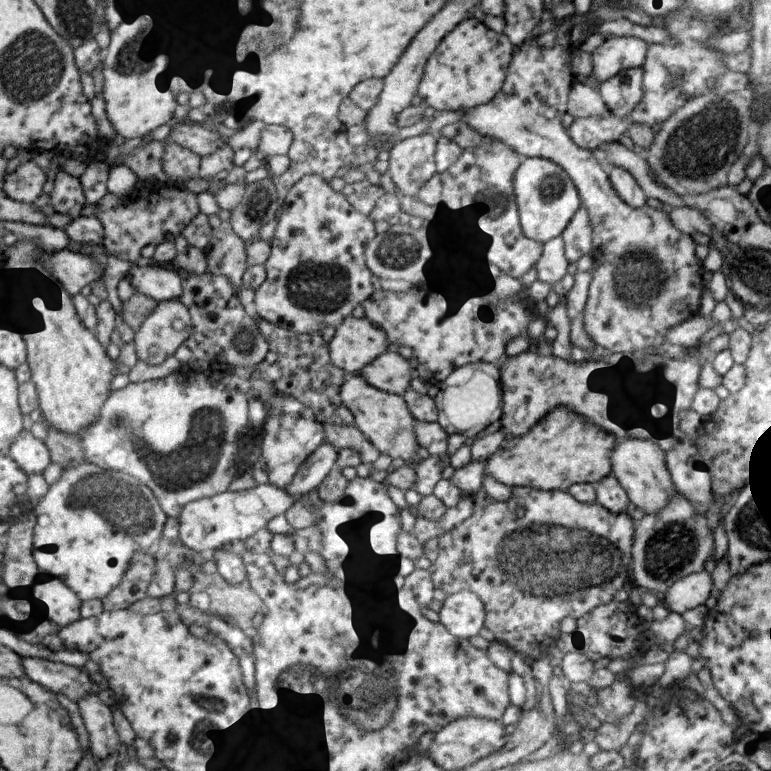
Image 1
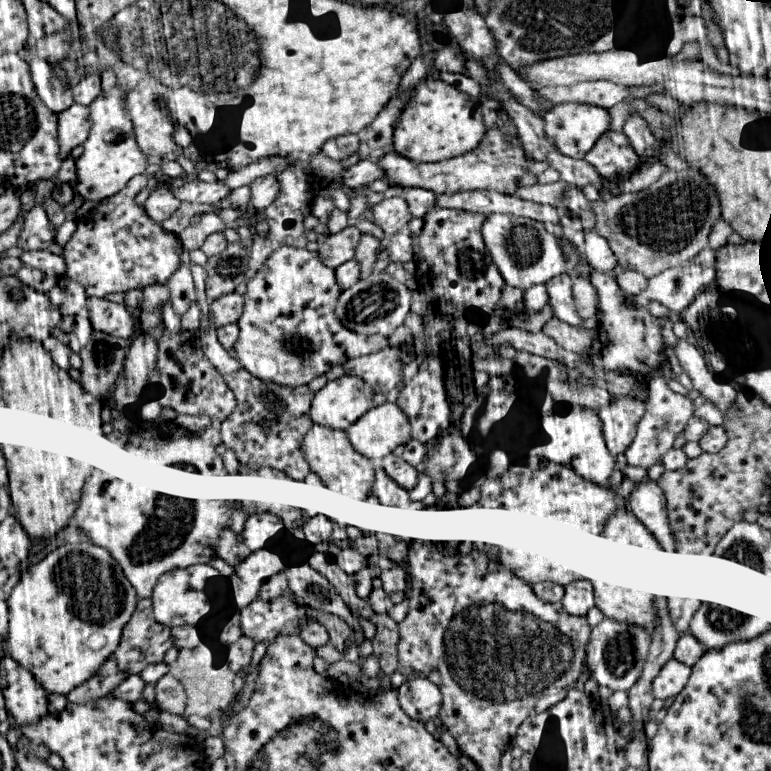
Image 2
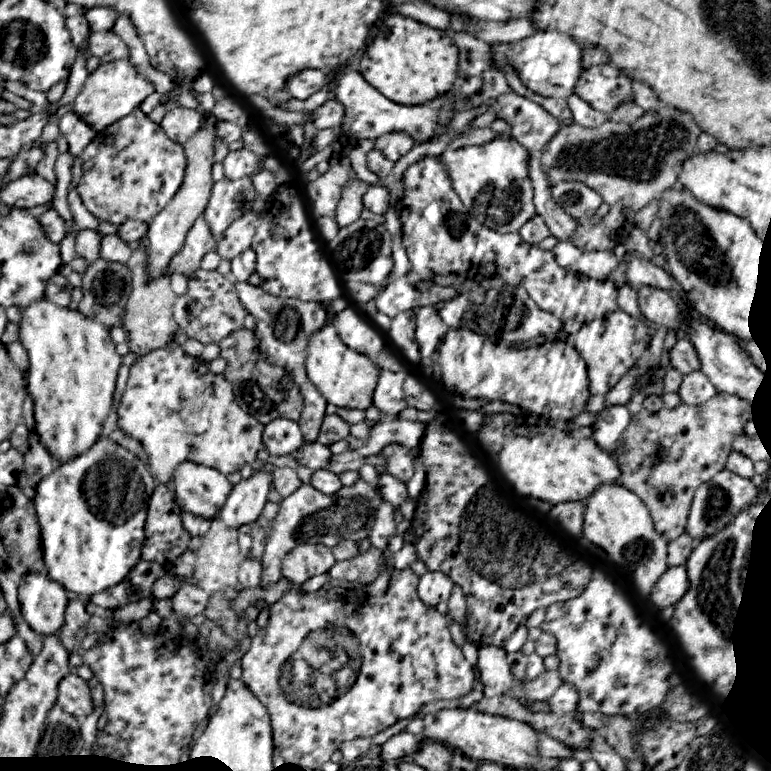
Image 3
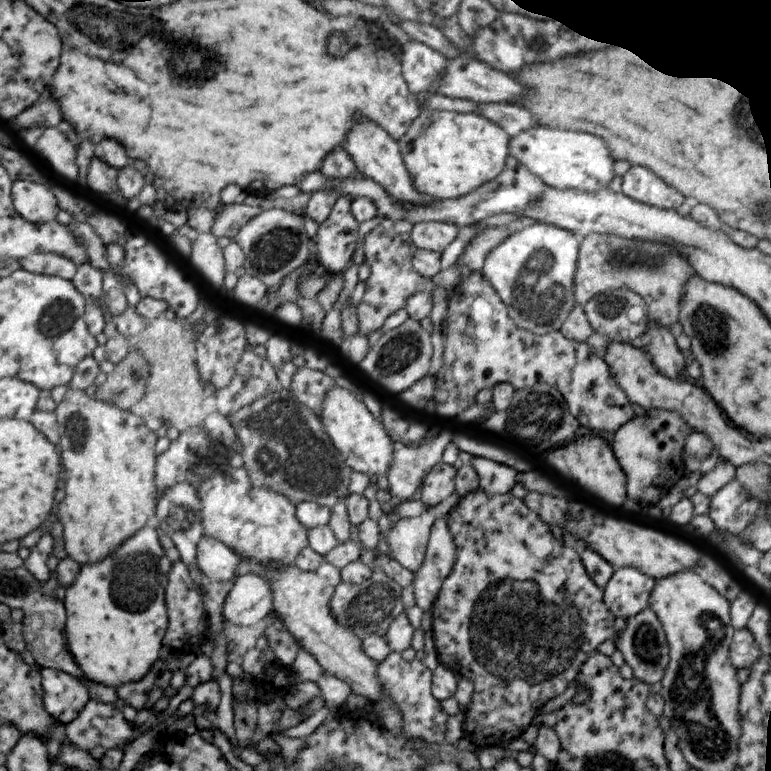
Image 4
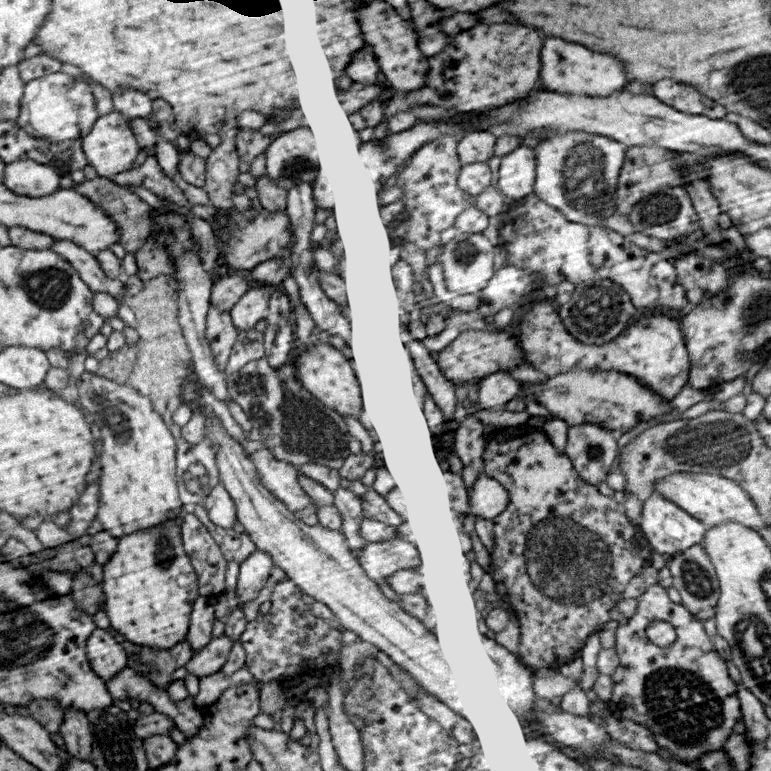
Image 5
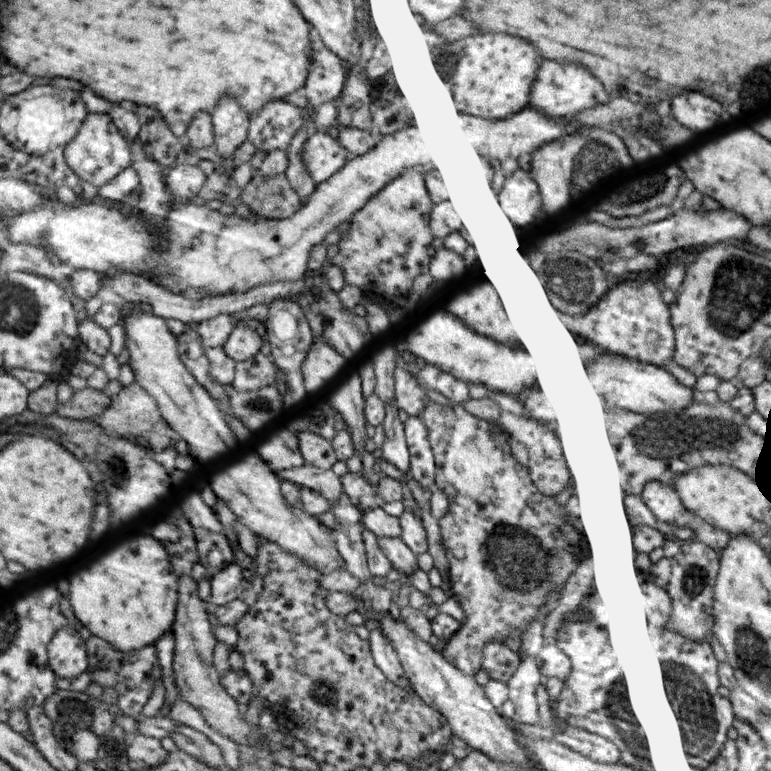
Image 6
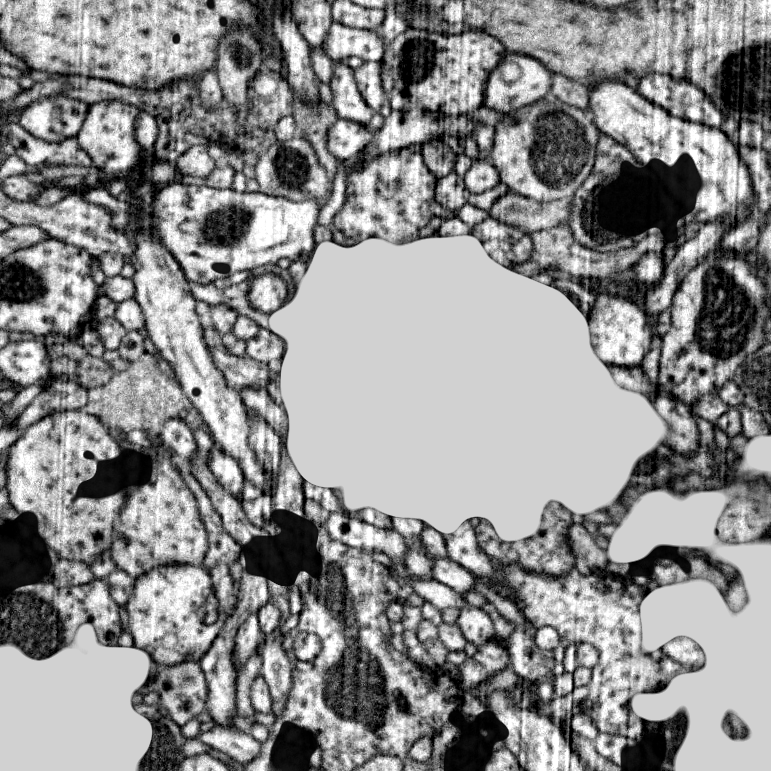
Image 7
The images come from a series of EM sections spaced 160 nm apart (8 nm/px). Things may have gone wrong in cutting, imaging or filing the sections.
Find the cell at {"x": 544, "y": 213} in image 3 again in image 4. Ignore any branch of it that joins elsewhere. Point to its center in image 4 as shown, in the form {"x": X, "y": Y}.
{"x": 633, "y": 369}

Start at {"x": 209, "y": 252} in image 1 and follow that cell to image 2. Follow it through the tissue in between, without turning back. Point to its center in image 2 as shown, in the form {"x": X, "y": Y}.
{"x": 268, "y": 424}

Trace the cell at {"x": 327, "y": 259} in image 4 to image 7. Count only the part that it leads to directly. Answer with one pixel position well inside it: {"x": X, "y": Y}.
{"x": 424, "y": 72}

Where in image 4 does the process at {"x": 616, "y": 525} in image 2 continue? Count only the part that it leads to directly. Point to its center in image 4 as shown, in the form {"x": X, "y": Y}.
{"x": 701, "y": 694}

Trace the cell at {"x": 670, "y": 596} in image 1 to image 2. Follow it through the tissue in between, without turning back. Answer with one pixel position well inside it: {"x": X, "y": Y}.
{"x": 674, "y": 676}

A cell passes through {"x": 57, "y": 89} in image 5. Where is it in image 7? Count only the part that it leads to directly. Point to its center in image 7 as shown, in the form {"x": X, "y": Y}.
{"x": 53, "y": 119}

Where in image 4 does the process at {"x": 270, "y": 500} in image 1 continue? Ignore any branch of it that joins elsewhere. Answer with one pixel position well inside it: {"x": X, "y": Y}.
{"x": 214, "y": 560}

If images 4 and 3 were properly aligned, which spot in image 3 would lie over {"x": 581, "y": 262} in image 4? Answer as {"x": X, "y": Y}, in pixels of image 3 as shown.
{"x": 535, "y": 162}

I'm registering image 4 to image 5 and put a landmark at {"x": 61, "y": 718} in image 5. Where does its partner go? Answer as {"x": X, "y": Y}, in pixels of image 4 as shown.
{"x": 19, "y": 760}

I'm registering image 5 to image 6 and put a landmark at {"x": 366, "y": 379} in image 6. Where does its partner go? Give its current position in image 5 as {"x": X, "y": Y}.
{"x": 422, "y": 390}

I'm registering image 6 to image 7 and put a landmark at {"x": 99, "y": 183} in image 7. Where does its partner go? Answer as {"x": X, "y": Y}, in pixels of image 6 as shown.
{"x": 74, "y": 200}

